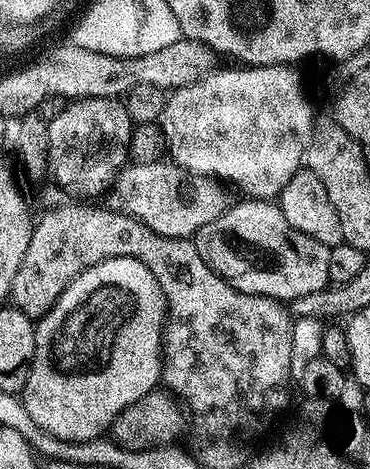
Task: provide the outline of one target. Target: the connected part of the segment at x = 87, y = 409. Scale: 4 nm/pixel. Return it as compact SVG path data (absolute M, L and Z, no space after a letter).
M132 257L105 259L101 263L89 267L81 275L74 277L69 283L69 287L65 287L65 291L59 296L59 302L44 317L38 318L35 327L35 354L31 360L31 370L21 394L21 400L29 419L33 419L33 423L37 423L37 427L47 431L49 435L65 441L92 441L98 437L103 437L110 430L111 425L117 419L117 415L121 415L121 411L125 411L125 407L137 403L137 399L149 395L160 384L161 350L165 340L163 320L166 322L168 317L168 294L164 293L162 284L159 278L153 275L153 271L137 259Z

